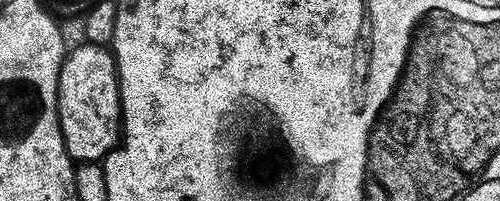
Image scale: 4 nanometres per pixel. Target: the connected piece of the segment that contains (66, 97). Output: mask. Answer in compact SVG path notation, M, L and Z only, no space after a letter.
M80 42L65 55L58 78L58 118L64 145L73 161L103 161L120 143L120 80L116 76L116 58L105 45Z

